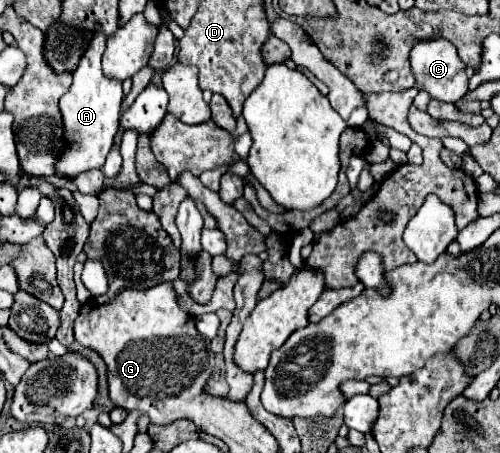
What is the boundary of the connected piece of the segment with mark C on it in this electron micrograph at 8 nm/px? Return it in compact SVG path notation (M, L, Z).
M436 38L417 42L410 52L409 61L416 86L426 90L430 98L436 98L440 102L458 102L468 92L468 78L464 74L466 66L450 40Z

